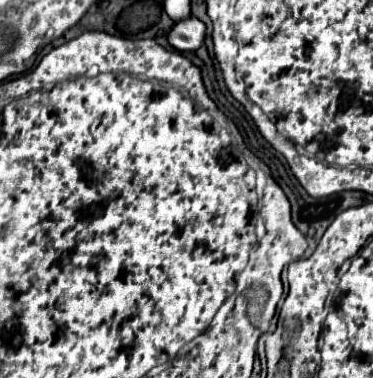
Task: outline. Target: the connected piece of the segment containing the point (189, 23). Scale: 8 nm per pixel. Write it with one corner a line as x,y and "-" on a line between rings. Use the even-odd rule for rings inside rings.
195,16
177,22
169,32
169,44
181,52
199,50
203,42
205,42
205,24

